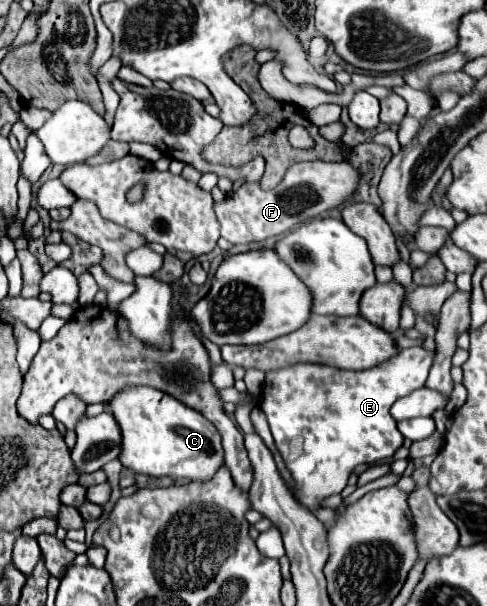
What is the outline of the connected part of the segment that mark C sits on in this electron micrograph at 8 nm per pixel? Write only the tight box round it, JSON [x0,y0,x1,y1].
[108,386,224,482]

